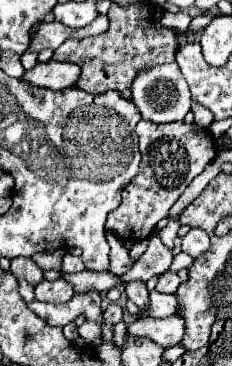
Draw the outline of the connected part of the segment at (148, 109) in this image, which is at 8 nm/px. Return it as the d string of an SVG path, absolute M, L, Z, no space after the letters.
M165 63L165 65L157 65L149 71L141 71L141 75L137 75L137 79L133 81L133 91L135 91L133 103L137 105L137 109L145 121L153 121L153 123L183 121L183 117L191 111L189 87L187 87L177 63Z

